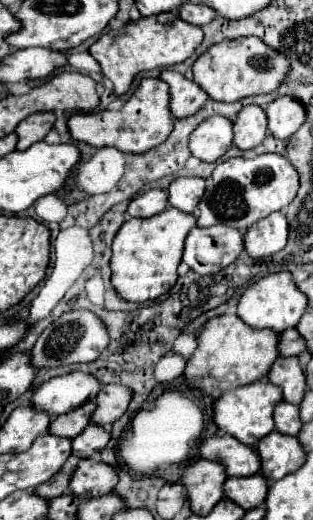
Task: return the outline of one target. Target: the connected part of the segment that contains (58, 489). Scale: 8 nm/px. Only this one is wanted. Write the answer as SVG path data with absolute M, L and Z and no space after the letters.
M71 455L64 464L64 468L58 471L58 474L54 478L50 478L48 482L44 482L42 486L38 486L38 490L34 490L36 494L42 494L42 498L56 498L56 496L62 496L68 492L68 486L70 486L70 478L74 474L74 470L77 467L79 458Z

